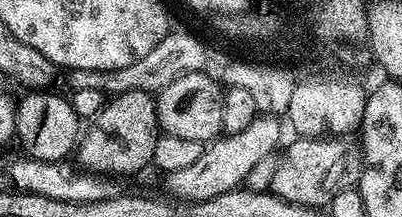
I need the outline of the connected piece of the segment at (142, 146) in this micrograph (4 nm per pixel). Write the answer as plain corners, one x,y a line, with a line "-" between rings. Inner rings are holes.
143,91
114,94
84,128
75,148
75,159
86,172
100,177
133,175
152,164
158,137
157,100
152,94

